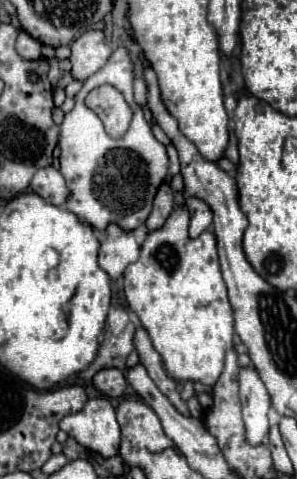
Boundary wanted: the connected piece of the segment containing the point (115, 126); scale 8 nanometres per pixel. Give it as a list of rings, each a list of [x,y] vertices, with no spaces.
[[[106,85],[96,87],[88,93],[86,103],[98,103],[98,107],[92,107],[102,119],[108,135],[118,139],[128,131],[128,121],[132,119],[132,115],[128,115],[128,103],[122,99],[120,91],[114,91],[114,87]]]

